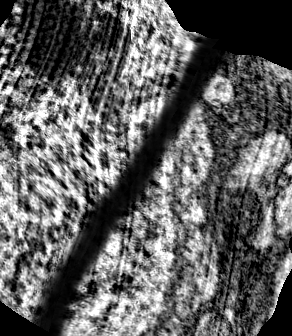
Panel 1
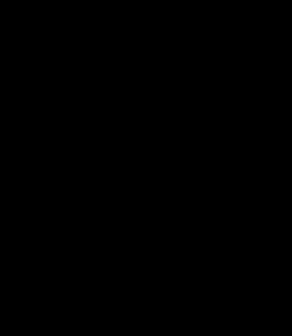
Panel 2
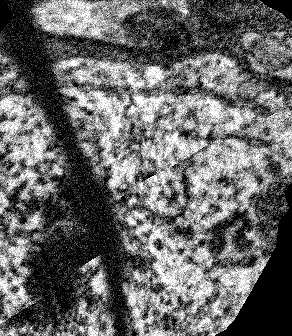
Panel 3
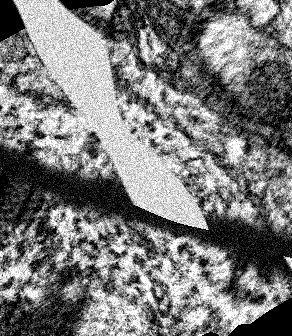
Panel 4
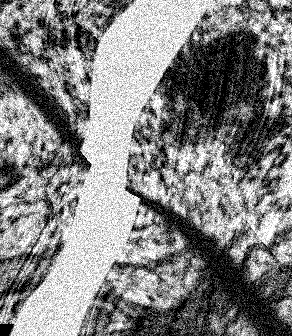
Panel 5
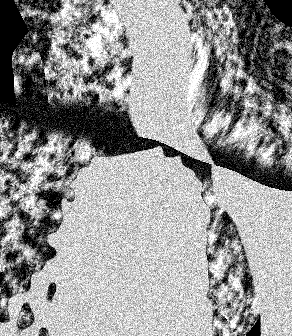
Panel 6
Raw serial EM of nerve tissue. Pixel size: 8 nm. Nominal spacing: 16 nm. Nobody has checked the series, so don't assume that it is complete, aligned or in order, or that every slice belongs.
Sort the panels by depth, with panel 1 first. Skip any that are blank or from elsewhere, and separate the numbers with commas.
1, 4, 3, 5, 6

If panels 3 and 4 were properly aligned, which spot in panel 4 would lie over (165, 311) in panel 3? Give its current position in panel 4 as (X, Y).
(150, 302)

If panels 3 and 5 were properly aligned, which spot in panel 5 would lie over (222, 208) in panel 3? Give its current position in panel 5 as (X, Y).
(12, 198)

